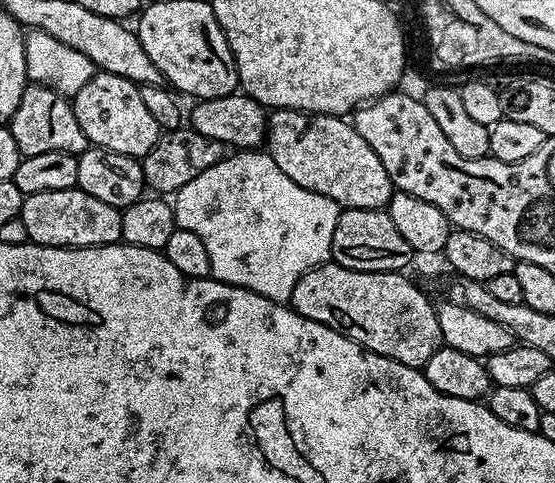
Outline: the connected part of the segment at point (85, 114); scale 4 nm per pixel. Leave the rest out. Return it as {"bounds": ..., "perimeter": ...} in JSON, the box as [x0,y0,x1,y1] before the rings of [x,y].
{"bounds":[71,72,163,159],"perimeter":[[[94,72],[93,78],[83,83],[71,98],[71,104],[75,119],[79,119],[79,127],[83,127],[83,135],[87,135],[90,146],[99,149],[110,149],[119,155],[140,159],[155,147],[163,132],[147,112],[136,83],[114,73]]]}

